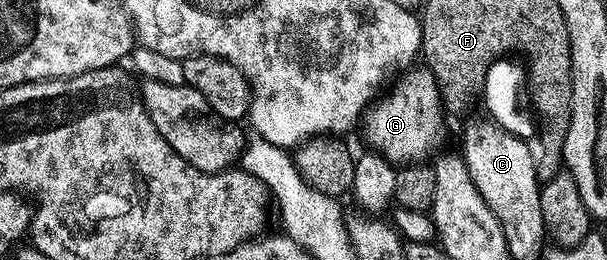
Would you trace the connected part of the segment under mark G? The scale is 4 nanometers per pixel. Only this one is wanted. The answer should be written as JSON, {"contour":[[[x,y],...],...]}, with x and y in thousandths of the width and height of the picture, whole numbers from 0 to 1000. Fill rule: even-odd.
{"contour":[[[687,258],[669,277],[657,323],[634,381],[633,373],[606,431],[600,454],[601,527],[610,562],[621,569],[638,615],[667,627],[675,612],[694,612],[707,573],[707,523],[712,519],[713,450],[700,419],[718,412],[720,323],[713,285],[699,258]],[[689,262],[689,265],[687,265]],[[687,265],[687,269],[685,269]],[[682,277],[682,281],[680,281]]]}

